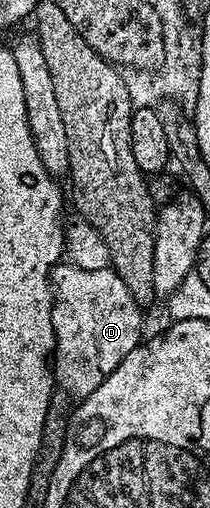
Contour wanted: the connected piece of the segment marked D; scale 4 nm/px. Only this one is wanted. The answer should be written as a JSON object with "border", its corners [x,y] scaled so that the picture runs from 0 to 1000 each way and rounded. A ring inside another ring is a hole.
{"border":[[[290,516],[248,528],[248,561],[252,750],[281,770],[386,787],[476,764],[581,705],[671,675],[681,612],[529,526],[390,531]]]}

